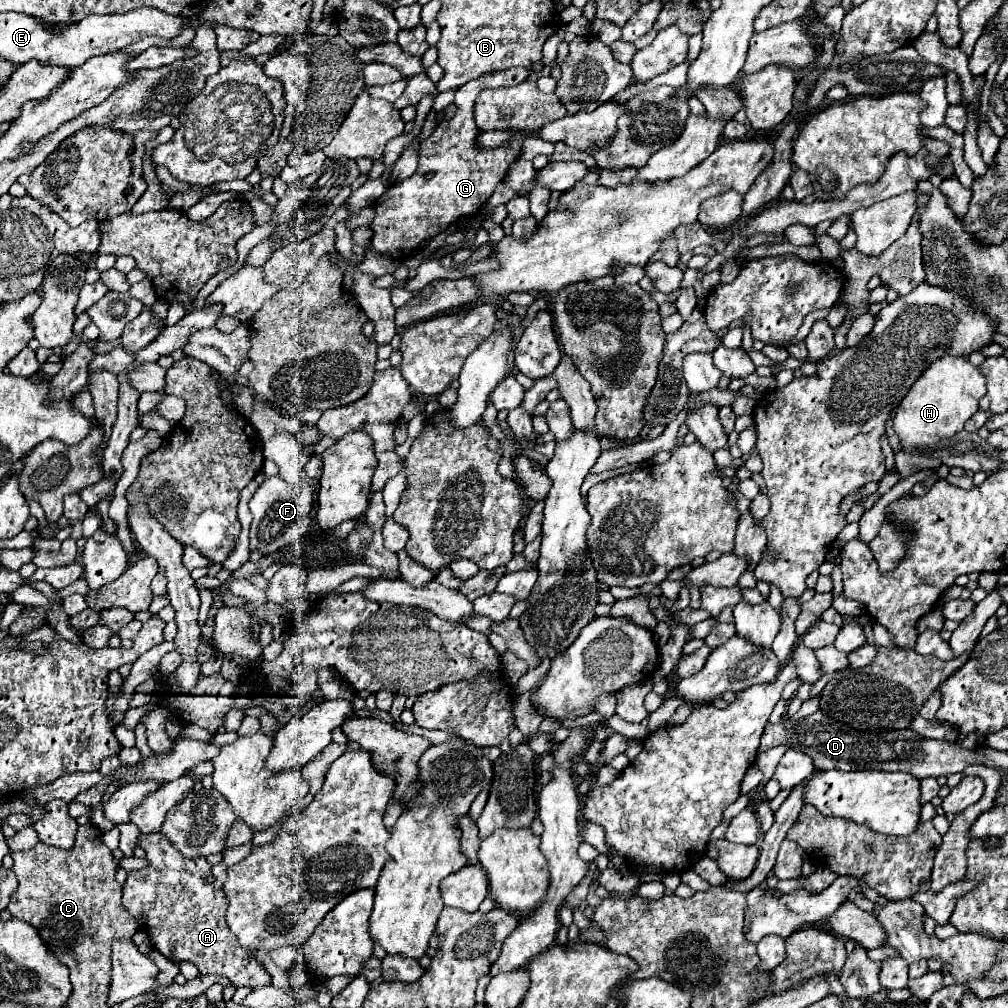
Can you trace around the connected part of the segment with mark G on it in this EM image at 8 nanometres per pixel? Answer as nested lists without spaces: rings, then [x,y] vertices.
[[[510,67],[504,71],[486,73],[474,81],[468,81],[456,91],[456,115],[450,121],[440,121],[434,133],[420,143],[418,169],[412,177],[394,183],[374,205],[376,217],[370,225],[372,247],[392,259],[404,259],[416,251],[422,243],[434,239],[448,225],[476,215],[496,185],[504,179],[508,167],[520,157],[520,151],[476,151],[472,139],[476,139],[474,101],[480,91],[500,87],[512,87],[528,77],[528,69]]]

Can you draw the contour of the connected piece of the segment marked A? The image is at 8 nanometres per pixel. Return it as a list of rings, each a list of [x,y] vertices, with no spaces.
[[[162,833],[140,835],[138,845],[146,851],[148,865],[144,869],[128,873],[128,879],[122,885],[122,905],[128,909],[128,913],[134,919],[140,921],[144,919],[146,933],[154,949],[160,951],[174,965],[180,965],[182,961],[190,961],[198,967],[200,975],[222,975],[230,979],[236,987],[258,989],[270,985],[270,975],[252,957],[252,951],[238,943],[238,939],[232,935],[232,931],[226,925],[226,909],[228,909],[226,893],[222,889],[214,889],[212,883],[206,883],[206,877],[210,875],[210,863],[204,857],[186,859]]]

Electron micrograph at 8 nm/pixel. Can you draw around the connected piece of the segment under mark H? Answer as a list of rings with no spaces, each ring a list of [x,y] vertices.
[[[944,355],[936,359],[916,379],[914,387],[902,399],[894,417],[894,431],[904,451],[918,455],[918,449],[934,447],[942,439],[950,439],[964,429],[964,423],[978,411],[978,401],[986,395],[986,377],[966,357]]]

